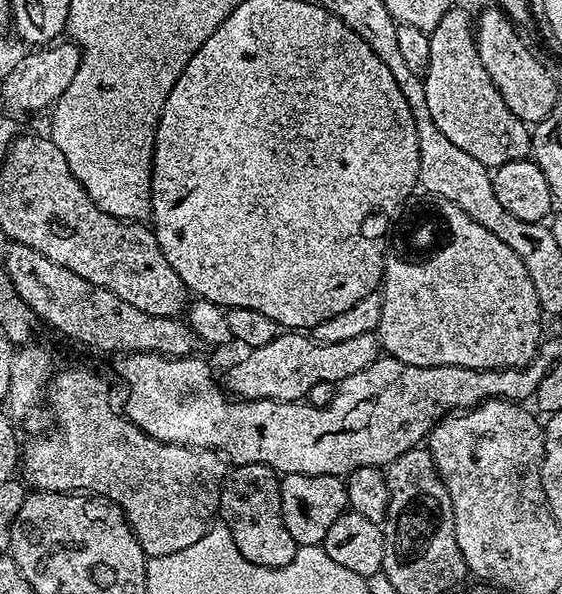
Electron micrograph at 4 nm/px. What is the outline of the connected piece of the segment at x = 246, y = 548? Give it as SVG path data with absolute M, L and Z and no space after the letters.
M234 465L222 480L222 494L218 500L221 524L228 527L232 543L248 559L248 563L265 569L279 569L292 563L296 548L288 527L284 527L284 515L280 503L282 482L279 474L267 465Z

